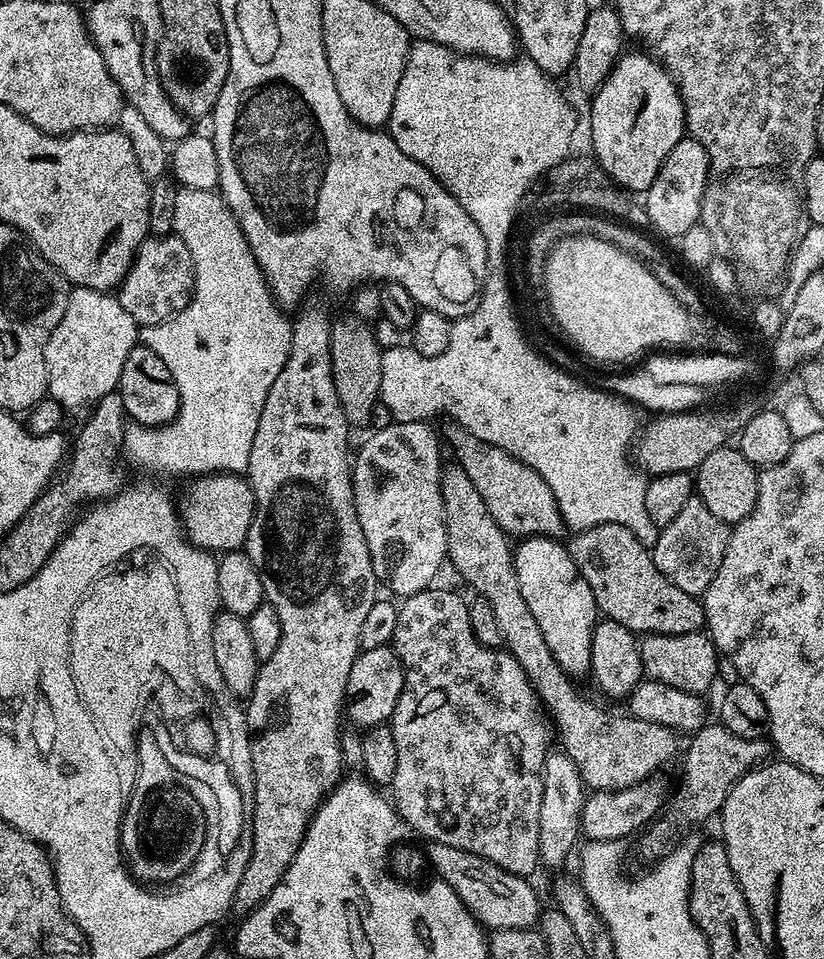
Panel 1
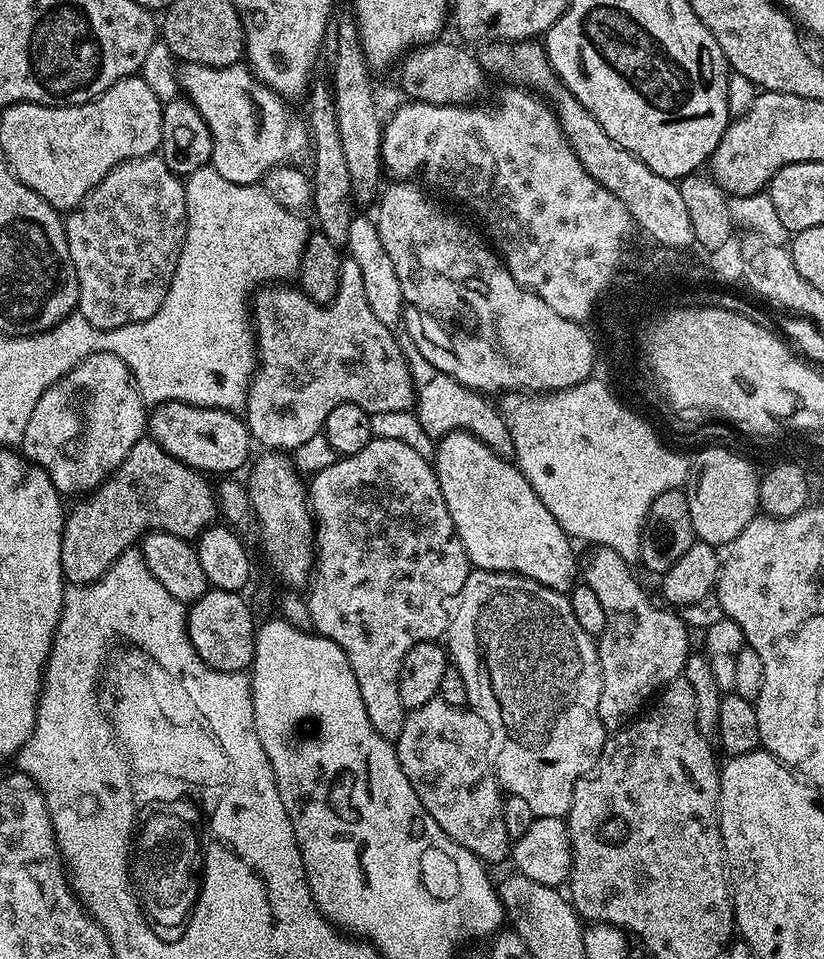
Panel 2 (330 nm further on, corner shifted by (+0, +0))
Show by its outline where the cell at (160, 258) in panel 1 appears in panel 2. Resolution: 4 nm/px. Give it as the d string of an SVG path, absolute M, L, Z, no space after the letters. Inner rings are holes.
M153 154L151 156L136 156L133 160L122 162L94 190L81 202L79 208L73 208L63 217L64 229L66 230L66 246L70 246L70 262L74 262L74 274L78 278L78 314L90 322L95 328L121 328L134 322L142 322L150 318L162 306L166 298L166 290L170 290L170 282L174 278L174 270L178 266L180 251L186 238L186 226L188 215L186 214L186 190L184 180L174 175L166 166L163 156Z

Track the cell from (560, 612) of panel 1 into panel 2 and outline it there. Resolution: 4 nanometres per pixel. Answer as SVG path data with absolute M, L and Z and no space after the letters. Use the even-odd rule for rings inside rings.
M451 432L439 437L436 444L434 467L438 478L438 486L442 490L442 498L446 498L446 510L450 510L450 518L454 518L456 533L458 538L462 538L462 546L466 550L469 565L473 569L482 572L513 572L515 576L529 576L534 582L538 582L555 592L567 594L572 591L578 580L578 560L576 564L576 552L572 549L574 547L573 541L564 533L562 526L558 526L554 514L550 514L550 510L546 510L546 506L542 506L542 498L538 498L538 494L534 494L532 483L525 478L523 472L511 459L502 457L494 450L490 450L490 446L486 446L486 442L482 442L477 436L470 435L469 432Z

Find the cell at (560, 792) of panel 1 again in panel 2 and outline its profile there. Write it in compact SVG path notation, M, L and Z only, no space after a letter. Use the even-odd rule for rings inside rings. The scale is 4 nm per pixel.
M469 571L448 621L447 640L446 651L451 663L462 674L462 682L466 682L467 707L471 708L473 712L477 712L490 730L488 759L491 775L496 777L497 784L507 795L517 796L525 800L530 805L530 810L534 810L537 817L567 817L572 805L574 786L578 780L585 779L595 769L596 763L600 761L600 751L604 749L606 739L606 729L598 714L598 702L604 681L600 676L598 644L593 637L586 634L586 630L582 630L582 626L578 626L578 618L574 618L574 610L570 610L567 595L563 592L550 590L546 586L534 582L529 576L515 576L513 572Z

